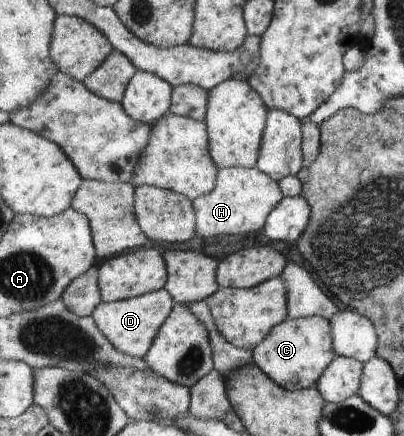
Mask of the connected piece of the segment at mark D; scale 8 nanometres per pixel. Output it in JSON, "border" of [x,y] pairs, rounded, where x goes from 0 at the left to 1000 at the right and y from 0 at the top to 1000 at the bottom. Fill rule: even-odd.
{"border":[[[399,663],[389,670],[364,672],[307,690],[252,693],[230,713],[228,727],[238,734],[250,761],[295,807],[356,823],[374,803],[396,752],[406,748],[411,734],[423,725],[436,695],[423,674],[413,670],[413,663]]]}

